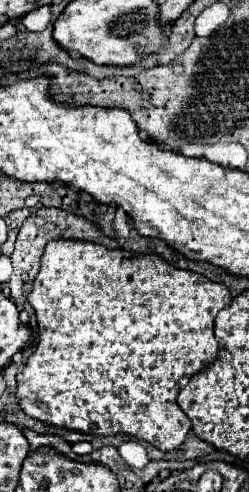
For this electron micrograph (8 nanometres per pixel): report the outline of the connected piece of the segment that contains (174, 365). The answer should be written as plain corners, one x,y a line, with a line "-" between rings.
59,239
59,241
47,243
47,247
45,247
41,269
33,283
29,303
35,309
39,337
41,337
35,353
29,357
29,361
21,369
21,373
17,373
19,405
29,417
35,417
53,427
63,427
63,429
71,429
71,431
89,433
89,435
119,435
119,433
131,435
135,439
151,443
153,447
157,447
161,451
173,451
183,445
187,433
191,431
191,423
189,423
189,417
177,405
177,393
189,383
189,379
195,373
199,373
201,369
205,369
207,365
211,365
217,359
219,343
213,333
213,321
215,321
215,315
231,303
231,293
225,285
209,281
207,277
193,273
193,271
175,269
173,265
169,265
167,261
163,261
157,255
141,255
141,253
131,253
125,249
107,249
97,243

